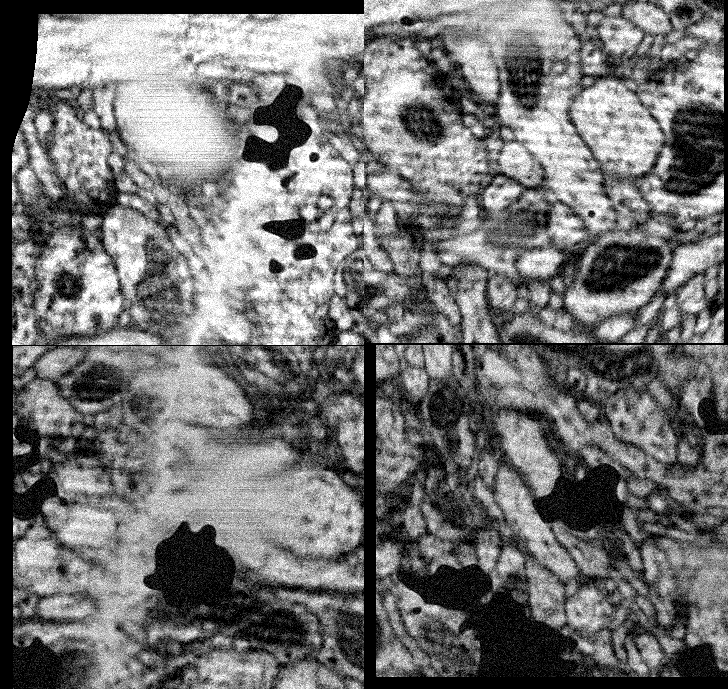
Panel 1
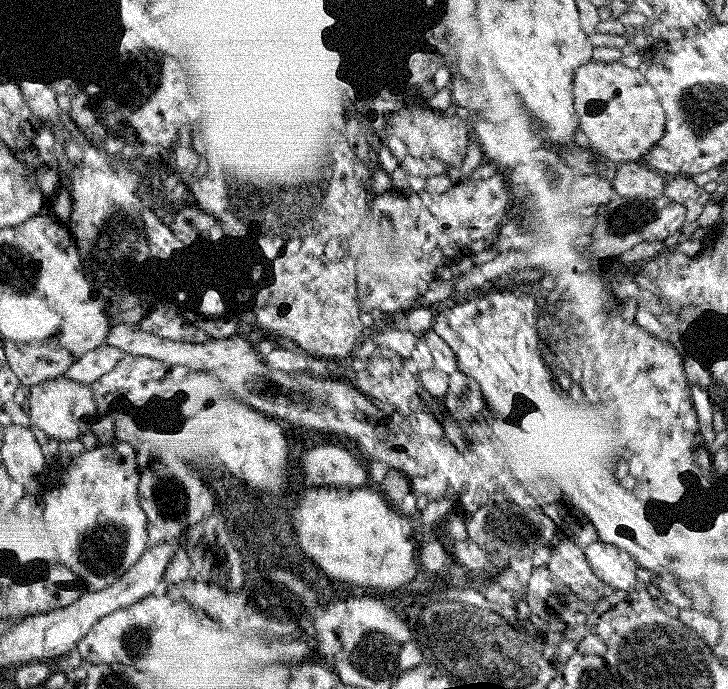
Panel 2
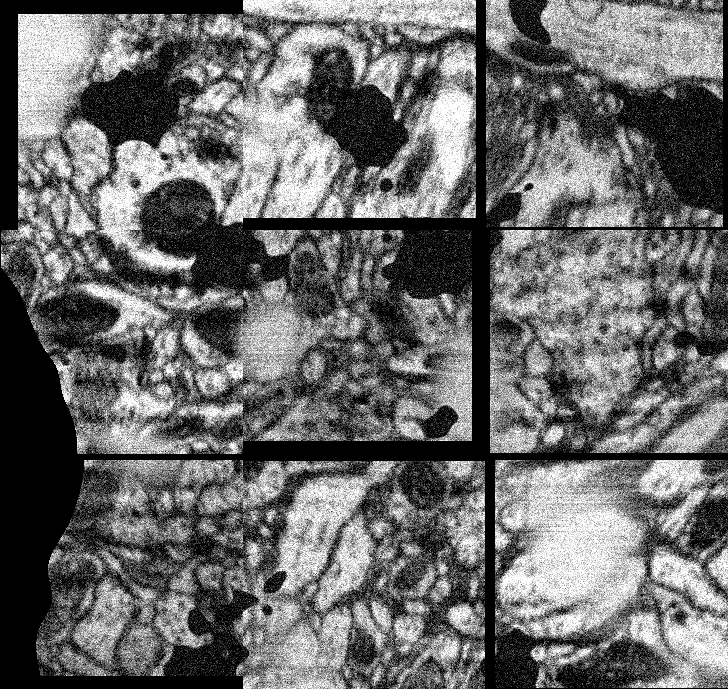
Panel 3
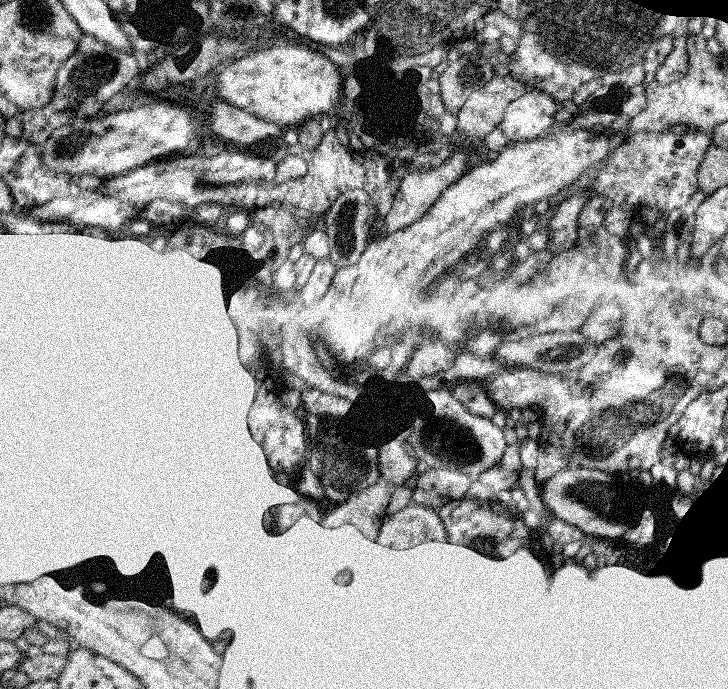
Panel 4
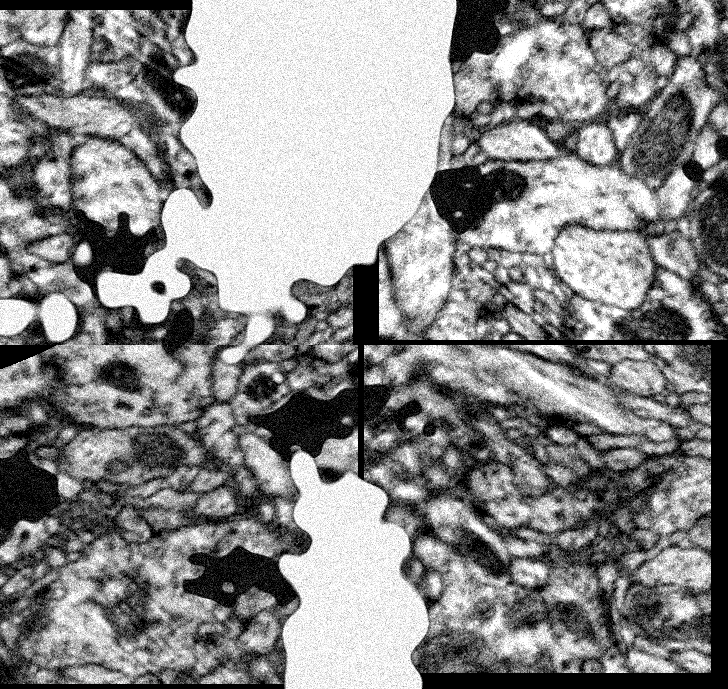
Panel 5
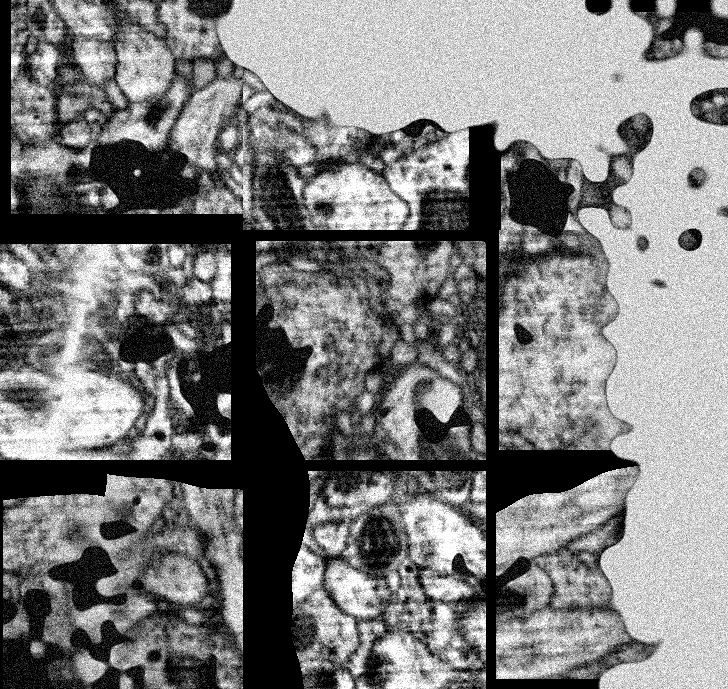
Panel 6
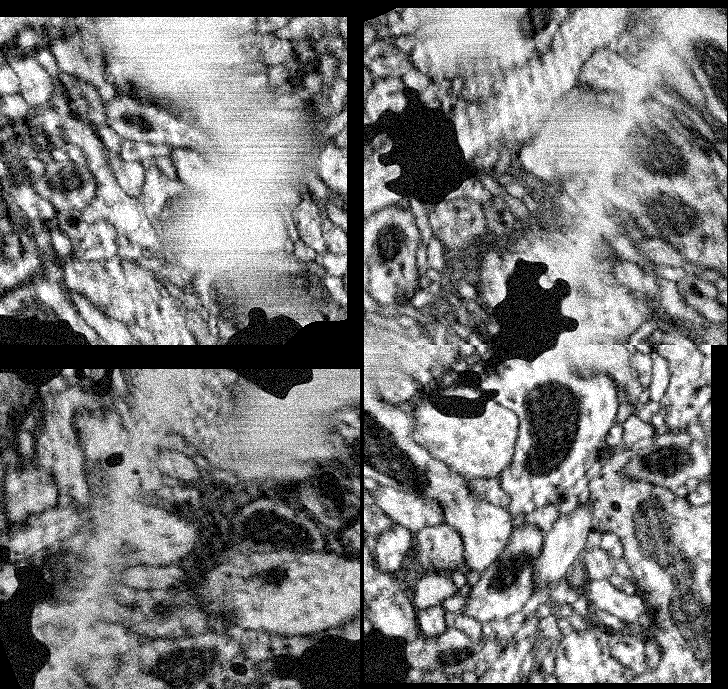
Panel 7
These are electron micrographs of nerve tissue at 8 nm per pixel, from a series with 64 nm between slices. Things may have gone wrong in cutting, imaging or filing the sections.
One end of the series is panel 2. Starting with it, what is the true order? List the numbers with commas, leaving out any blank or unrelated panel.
2, 4, 5, 3, 1, 7, 6

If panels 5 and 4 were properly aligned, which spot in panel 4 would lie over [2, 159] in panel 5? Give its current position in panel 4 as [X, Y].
[165, 151]

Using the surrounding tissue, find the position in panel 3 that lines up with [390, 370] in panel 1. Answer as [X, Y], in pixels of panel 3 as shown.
[496, 448]

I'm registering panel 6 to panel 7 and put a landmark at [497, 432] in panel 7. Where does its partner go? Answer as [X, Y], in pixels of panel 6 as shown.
[384, 217]

